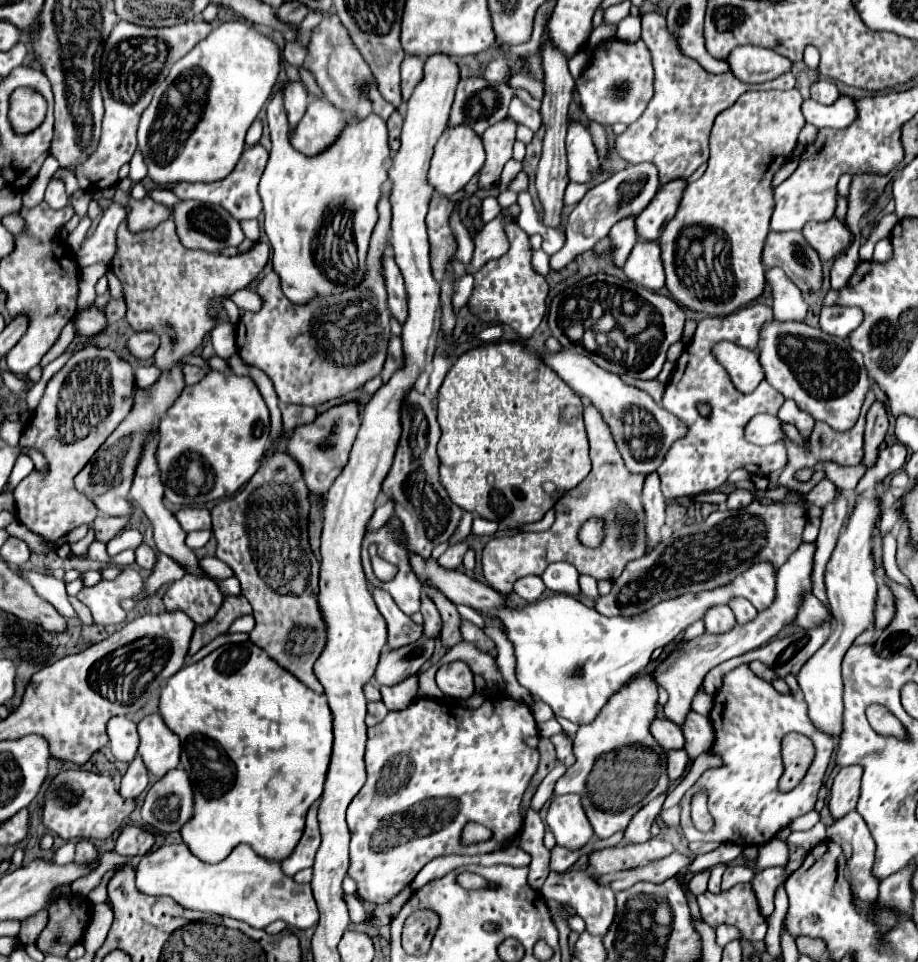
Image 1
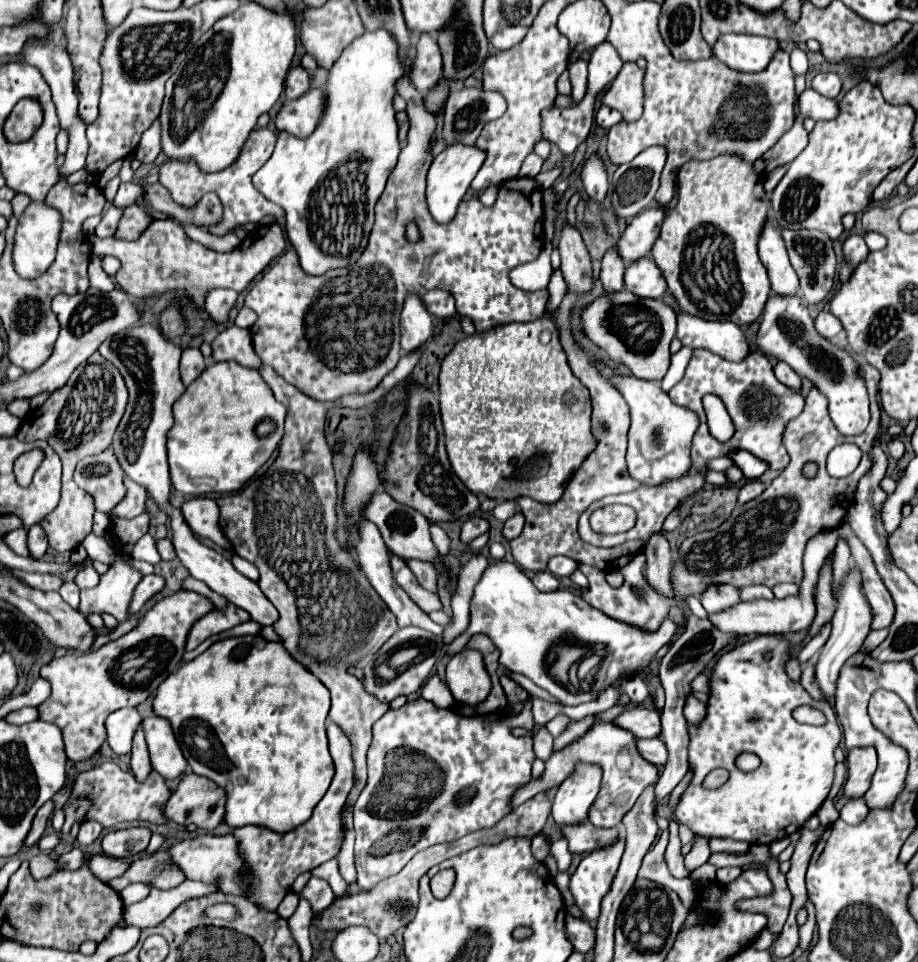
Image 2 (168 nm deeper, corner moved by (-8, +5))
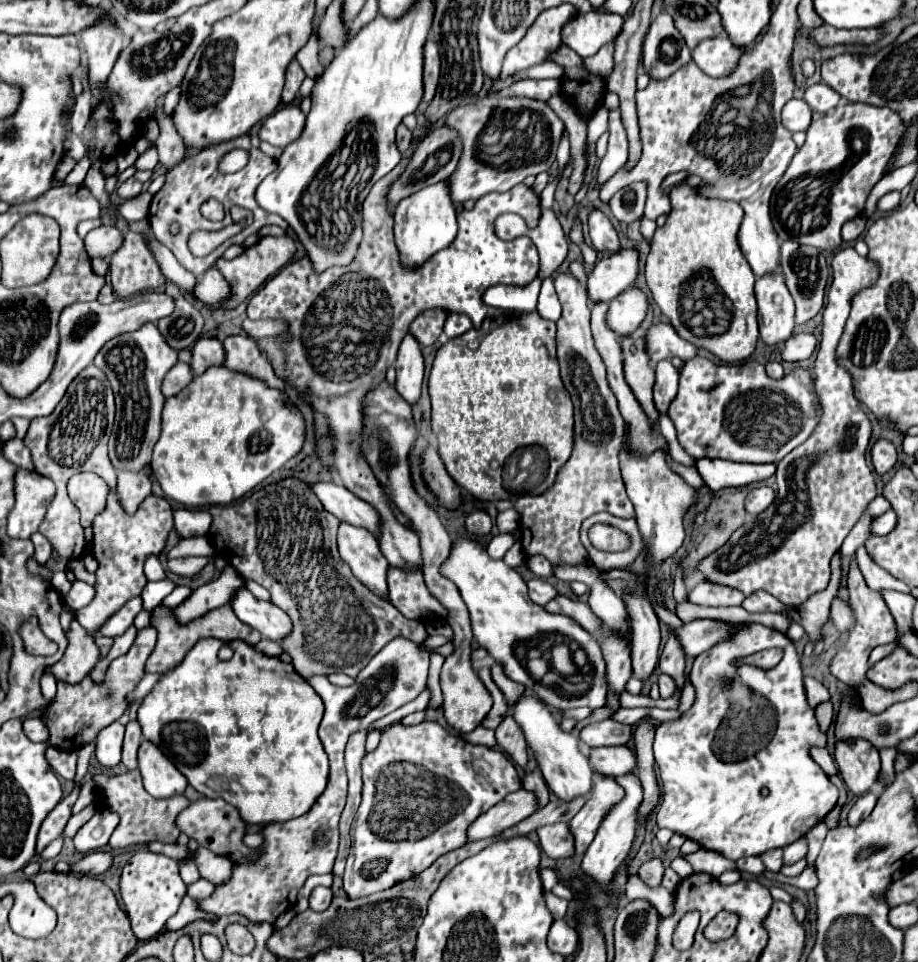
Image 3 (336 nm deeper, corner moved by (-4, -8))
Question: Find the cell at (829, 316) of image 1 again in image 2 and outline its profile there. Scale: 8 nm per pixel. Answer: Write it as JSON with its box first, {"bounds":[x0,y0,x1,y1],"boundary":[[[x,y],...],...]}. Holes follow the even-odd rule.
{"bounds":[814,312,842,340],"boundary":[[[820,312],[818,318],[814,320],[814,324],[816,324],[816,332],[820,332],[820,336],[824,336],[828,340],[834,338],[842,330],[840,320],[830,312]]]}

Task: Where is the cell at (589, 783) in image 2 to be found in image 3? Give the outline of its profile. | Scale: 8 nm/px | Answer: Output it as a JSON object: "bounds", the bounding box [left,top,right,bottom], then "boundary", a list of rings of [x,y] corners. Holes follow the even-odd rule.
{"bounds":[512,697,592,801],"boundary":[[[522,697],[512,707],[512,715],[520,723],[528,747],[536,753],[536,761],[546,777],[550,791],[554,791],[554,795],[562,801],[574,801],[576,797],[588,795],[592,791],[592,767],[588,759],[578,751],[578,737],[572,737],[572,733],[564,733],[554,713],[538,697]]]}

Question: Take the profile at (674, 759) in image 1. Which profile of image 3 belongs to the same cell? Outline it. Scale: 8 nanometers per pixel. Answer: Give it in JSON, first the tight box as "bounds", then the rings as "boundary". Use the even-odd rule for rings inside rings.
{"bounds":[590,747,636,775],"boundary":[[[600,747],[600,749],[590,749],[590,765],[594,773],[604,773],[604,775],[630,775],[636,773],[636,753],[630,747]]]}

